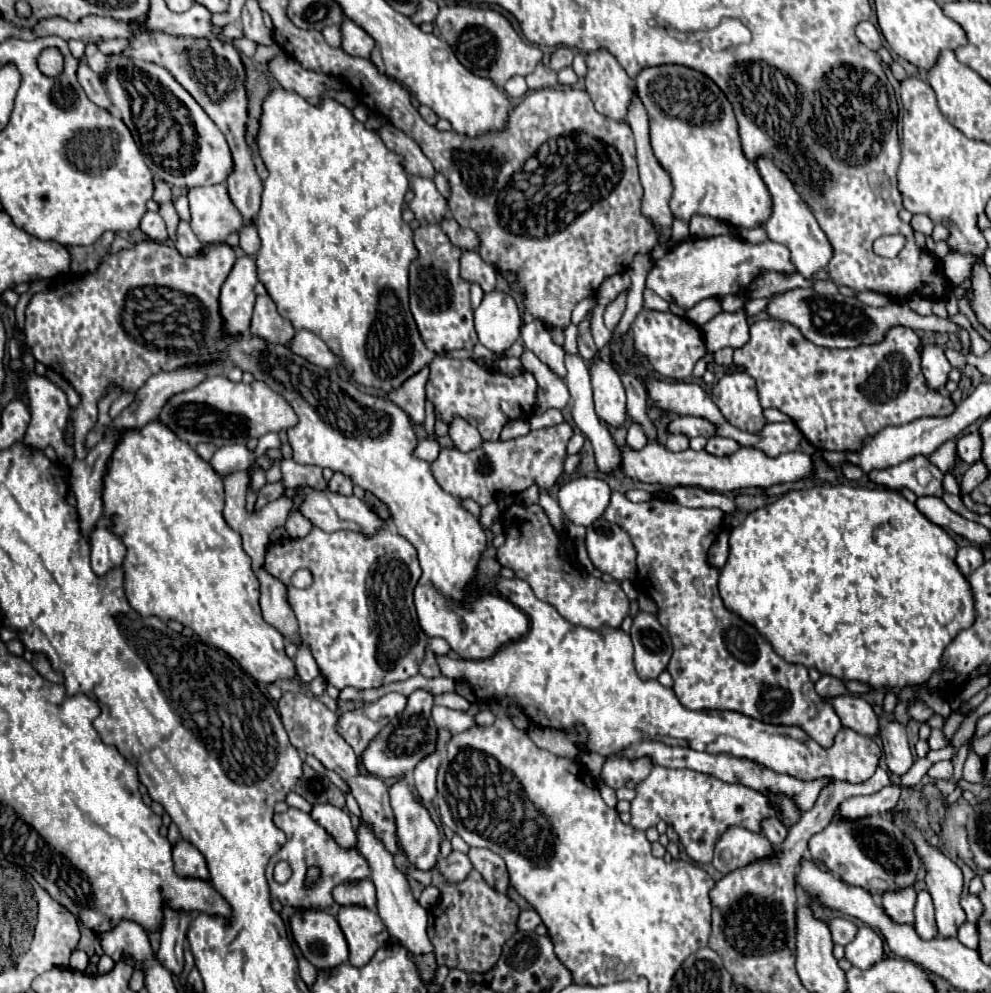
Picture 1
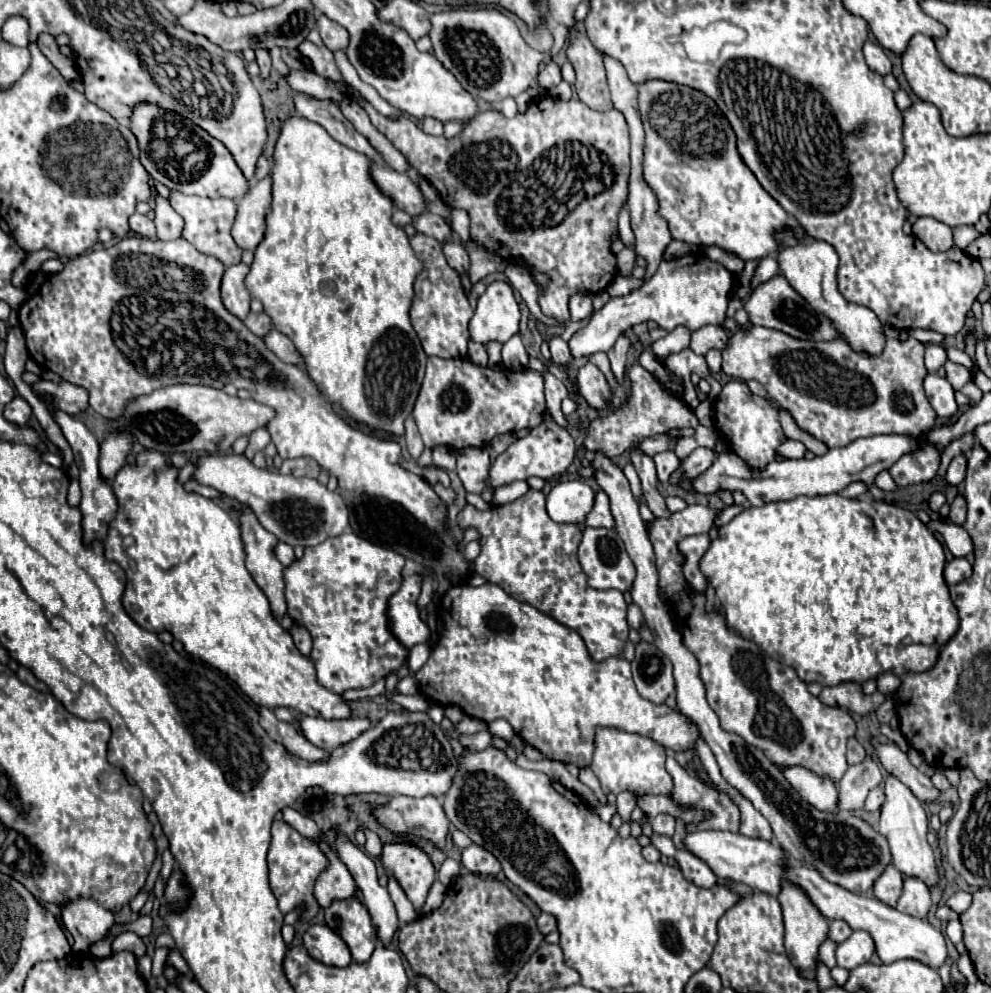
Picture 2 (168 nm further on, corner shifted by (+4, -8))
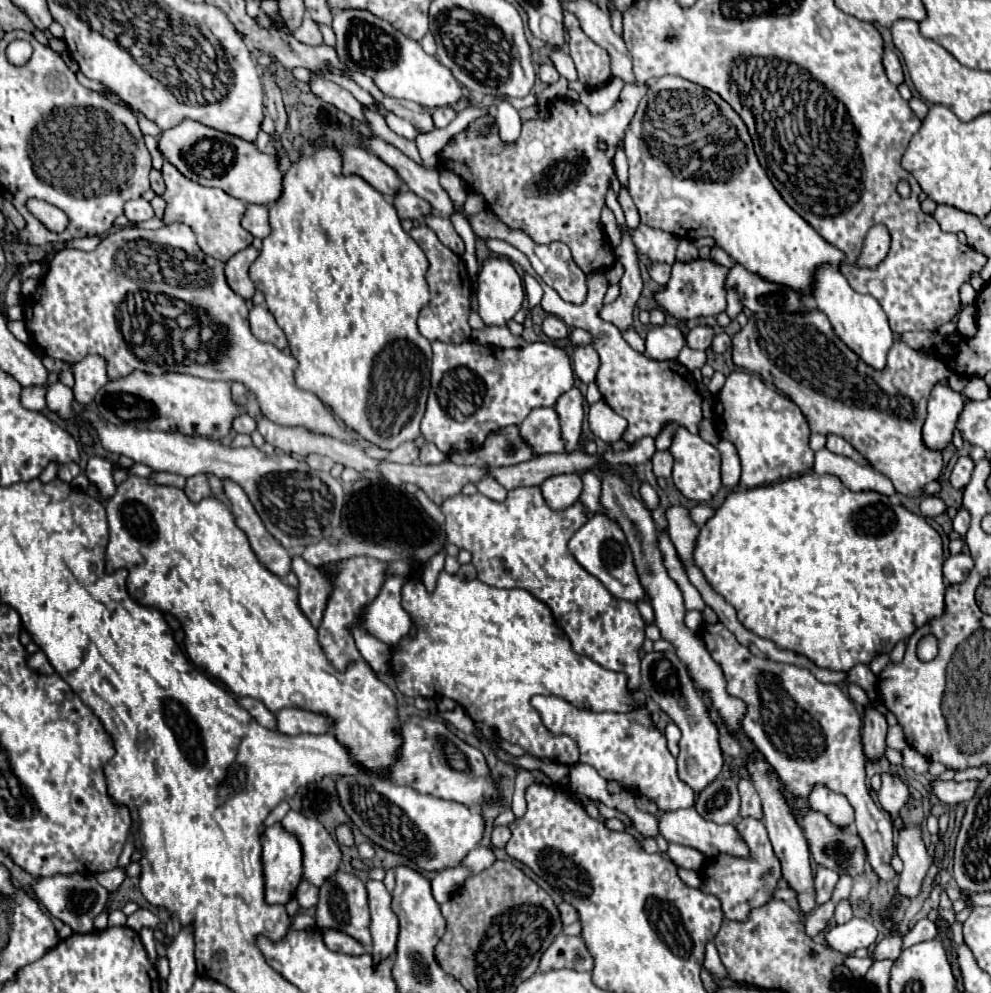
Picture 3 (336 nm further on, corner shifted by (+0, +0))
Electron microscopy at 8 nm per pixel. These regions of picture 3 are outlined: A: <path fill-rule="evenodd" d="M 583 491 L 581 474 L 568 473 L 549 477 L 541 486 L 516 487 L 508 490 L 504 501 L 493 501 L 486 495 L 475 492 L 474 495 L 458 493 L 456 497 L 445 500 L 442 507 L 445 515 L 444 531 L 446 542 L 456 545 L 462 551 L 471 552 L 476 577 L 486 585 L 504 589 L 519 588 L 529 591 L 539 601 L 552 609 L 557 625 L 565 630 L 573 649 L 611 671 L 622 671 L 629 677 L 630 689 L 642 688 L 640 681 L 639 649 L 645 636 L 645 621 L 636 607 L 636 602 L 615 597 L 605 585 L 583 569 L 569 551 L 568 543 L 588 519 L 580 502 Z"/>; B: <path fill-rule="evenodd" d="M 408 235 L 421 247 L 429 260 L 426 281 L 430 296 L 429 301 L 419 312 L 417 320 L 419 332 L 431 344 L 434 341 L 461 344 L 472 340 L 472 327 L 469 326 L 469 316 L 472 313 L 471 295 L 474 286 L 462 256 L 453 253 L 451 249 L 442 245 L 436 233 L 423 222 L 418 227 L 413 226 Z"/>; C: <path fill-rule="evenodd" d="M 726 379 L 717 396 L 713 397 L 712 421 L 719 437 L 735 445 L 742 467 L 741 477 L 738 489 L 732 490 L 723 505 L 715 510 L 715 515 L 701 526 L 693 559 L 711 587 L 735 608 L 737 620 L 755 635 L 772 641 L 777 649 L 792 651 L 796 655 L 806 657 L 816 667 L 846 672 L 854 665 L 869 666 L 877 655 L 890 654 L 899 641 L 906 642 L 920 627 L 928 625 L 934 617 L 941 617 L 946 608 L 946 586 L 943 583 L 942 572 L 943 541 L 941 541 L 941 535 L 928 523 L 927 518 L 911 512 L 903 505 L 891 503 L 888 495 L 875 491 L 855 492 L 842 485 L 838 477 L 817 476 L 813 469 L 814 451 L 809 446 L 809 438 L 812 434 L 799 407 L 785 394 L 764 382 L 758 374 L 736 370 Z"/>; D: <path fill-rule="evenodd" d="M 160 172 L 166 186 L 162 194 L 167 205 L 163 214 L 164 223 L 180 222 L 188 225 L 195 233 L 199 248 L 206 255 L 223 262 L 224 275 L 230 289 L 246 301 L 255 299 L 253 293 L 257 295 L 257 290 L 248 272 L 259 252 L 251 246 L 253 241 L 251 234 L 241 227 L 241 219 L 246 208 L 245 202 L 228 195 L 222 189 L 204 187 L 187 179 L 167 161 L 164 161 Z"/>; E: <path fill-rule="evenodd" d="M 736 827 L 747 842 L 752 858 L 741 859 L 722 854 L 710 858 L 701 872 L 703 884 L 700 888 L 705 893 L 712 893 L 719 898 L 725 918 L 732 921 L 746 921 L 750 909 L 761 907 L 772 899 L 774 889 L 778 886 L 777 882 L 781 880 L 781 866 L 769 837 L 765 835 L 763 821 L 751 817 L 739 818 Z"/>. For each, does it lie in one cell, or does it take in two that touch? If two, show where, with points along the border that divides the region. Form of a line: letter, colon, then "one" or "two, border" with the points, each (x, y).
A: two, border (540, 486), (544, 501), (553, 510), (561, 510), (577, 501), (579, 502)
B: one
C: two, border (813, 472), (795, 475), (780, 481), (773, 481), (750, 488), (738, 489)
D: two, border (250, 246), (233, 254), (223, 263)
E: one

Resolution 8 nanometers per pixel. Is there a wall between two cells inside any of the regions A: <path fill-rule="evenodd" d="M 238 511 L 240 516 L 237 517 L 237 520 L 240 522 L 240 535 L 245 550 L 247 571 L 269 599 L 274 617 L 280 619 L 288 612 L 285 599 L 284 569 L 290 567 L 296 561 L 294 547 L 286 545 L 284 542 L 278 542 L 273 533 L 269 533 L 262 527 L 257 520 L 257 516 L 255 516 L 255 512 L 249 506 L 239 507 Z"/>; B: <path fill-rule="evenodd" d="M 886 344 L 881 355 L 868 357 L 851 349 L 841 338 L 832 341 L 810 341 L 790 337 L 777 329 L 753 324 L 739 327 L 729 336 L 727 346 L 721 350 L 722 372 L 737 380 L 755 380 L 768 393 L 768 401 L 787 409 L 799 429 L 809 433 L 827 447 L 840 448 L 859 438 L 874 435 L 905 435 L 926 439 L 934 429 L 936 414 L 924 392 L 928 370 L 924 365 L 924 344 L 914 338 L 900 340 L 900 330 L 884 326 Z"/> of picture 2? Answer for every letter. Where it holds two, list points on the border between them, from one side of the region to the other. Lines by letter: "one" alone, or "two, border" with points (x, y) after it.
A: two, border (278, 542), (274, 546), (274, 552), (276, 558), (285, 568)
B: one

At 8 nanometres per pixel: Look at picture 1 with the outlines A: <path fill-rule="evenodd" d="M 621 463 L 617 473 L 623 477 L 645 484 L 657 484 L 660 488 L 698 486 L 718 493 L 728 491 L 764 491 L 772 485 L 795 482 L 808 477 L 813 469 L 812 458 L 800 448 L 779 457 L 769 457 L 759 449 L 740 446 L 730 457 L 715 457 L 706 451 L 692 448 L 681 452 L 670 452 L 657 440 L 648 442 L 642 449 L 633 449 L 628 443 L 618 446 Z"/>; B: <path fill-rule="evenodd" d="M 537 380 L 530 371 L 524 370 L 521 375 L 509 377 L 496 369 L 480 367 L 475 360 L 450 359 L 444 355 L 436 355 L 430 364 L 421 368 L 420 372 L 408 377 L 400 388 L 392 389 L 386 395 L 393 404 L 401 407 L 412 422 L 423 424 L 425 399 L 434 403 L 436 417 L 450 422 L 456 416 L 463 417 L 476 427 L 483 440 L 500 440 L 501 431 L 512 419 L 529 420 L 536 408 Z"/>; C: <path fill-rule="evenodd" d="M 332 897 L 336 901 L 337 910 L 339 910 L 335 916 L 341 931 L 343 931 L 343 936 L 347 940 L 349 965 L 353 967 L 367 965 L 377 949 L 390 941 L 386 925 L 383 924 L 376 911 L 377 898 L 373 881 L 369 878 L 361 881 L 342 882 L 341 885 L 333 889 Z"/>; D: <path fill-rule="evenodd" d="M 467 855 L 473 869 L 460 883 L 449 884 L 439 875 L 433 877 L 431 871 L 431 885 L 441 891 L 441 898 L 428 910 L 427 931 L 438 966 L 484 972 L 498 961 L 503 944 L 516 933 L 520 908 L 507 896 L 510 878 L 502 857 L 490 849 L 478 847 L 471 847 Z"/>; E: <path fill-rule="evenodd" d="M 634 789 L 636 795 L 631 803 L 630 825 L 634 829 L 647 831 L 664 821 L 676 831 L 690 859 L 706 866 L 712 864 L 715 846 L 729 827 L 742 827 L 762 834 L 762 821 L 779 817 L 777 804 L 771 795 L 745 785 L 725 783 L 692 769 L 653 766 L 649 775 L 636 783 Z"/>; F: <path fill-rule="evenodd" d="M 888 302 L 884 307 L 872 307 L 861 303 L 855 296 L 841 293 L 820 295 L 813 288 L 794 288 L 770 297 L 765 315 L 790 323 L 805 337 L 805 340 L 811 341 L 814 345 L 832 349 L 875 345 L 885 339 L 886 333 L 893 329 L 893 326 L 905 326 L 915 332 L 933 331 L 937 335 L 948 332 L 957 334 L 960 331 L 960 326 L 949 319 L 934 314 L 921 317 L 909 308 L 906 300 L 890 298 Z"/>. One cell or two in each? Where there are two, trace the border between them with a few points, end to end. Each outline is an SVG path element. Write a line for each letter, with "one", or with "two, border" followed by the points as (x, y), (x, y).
A: one
B: two, border (430, 364), (425, 381), (426, 397)
C: two, border (338, 907), (340, 905), (357, 904), (375, 910)
D: two, border (473, 869), (490, 886), (506, 894)
E: one
F: one

